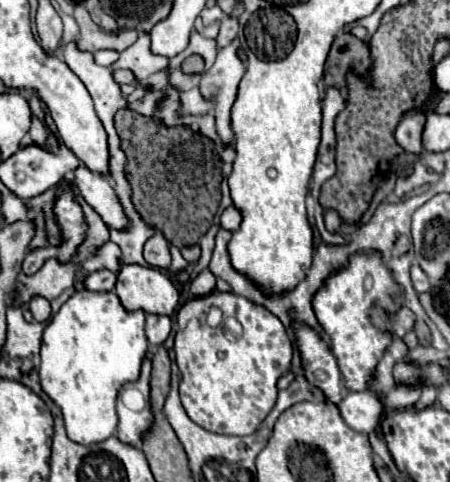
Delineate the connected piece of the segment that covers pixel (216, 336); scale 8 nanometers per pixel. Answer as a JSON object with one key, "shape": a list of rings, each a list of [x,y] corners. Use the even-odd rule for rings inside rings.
{"shape":[[[213,291],[207,297],[195,297],[181,305],[173,351],[181,371],[179,395],[183,397],[187,415],[207,431],[241,437],[255,433],[275,405],[277,381],[289,371],[293,357],[291,339],[273,313],[241,295],[219,291]],[[209,307],[219,307],[225,319],[235,317],[243,327],[243,337],[229,341],[223,335],[223,327],[211,329],[205,323],[205,311]]]}

